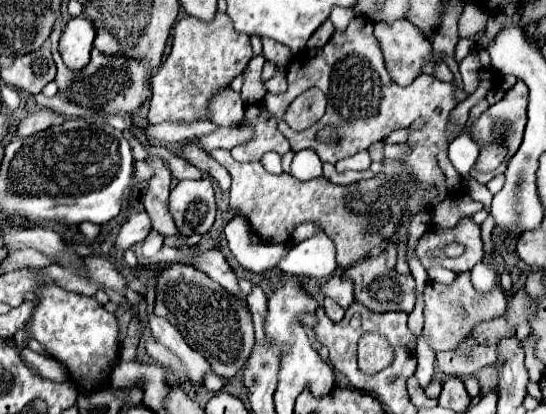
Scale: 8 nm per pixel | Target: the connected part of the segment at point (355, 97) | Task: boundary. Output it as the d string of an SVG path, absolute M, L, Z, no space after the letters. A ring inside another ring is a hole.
M355 16L347 30L345 32L335 32L331 36L331 40L319 48L315 52L313 58L309 58L305 64L301 64L301 56L297 56L291 64L289 64L289 70L287 70L288 79L288 89L285 93L274 95L267 93L265 95L265 106L267 110L272 113L272 115L277 119L278 129L279 122L284 120L282 115L285 114L290 103L306 89L311 88L311 86L317 86L319 90L323 90L323 94L327 96L327 112L323 116L323 120L319 120L313 128L309 130L303 130L303 132L287 132L287 140L291 144L291 150L315 150L321 158L321 162L339 162L347 156L353 156L355 152L359 150L365 150L369 148L369 144L373 142L379 142L383 138L387 138L393 130L409 130L409 136L407 136L407 146L411 148L411 154L409 158L403 158L401 162L407 164L411 170L413 170L413 178L417 182L421 182L425 186L425 196L423 196L423 202L427 208L433 208L437 202L445 200L445 198L455 198L455 196L461 196L463 194L463 188L459 188L459 184L463 182L463 178L459 176L459 172L455 170L448 158L448 146L451 142L449 138L449 118L451 118L451 110L457 106L457 100L453 96L455 92L455 86L453 84L447 84L447 82L441 82L437 78L431 78L431 76L417 76L413 84L409 84L407 88L395 84L391 80L391 76L387 74L385 70L385 64L383 64L383 54L381 54L381 48L379 48L379 40L375 38L373 34L373 22L365 16ZM417 118L423 118L425 120L425 126L423 128L415 128L415 120ZM331 126L333 128L333 134L335 136L341 136L341 144L333 144L333 142L321 142L317 138L319 130Z

